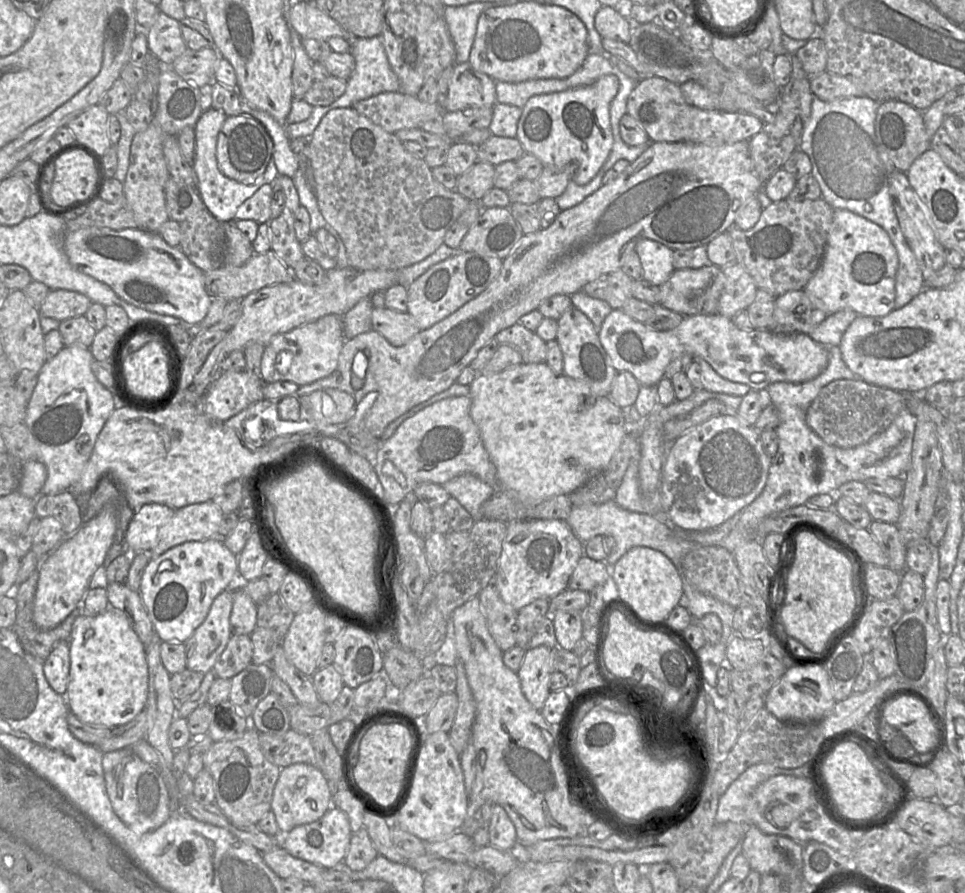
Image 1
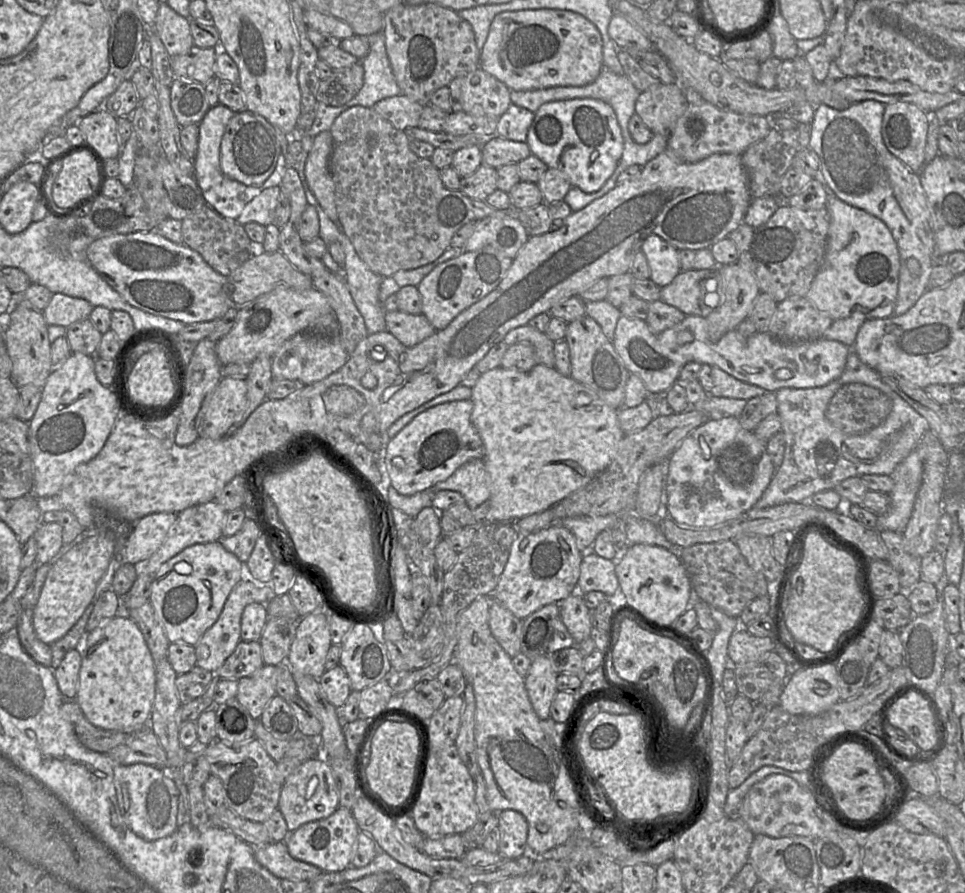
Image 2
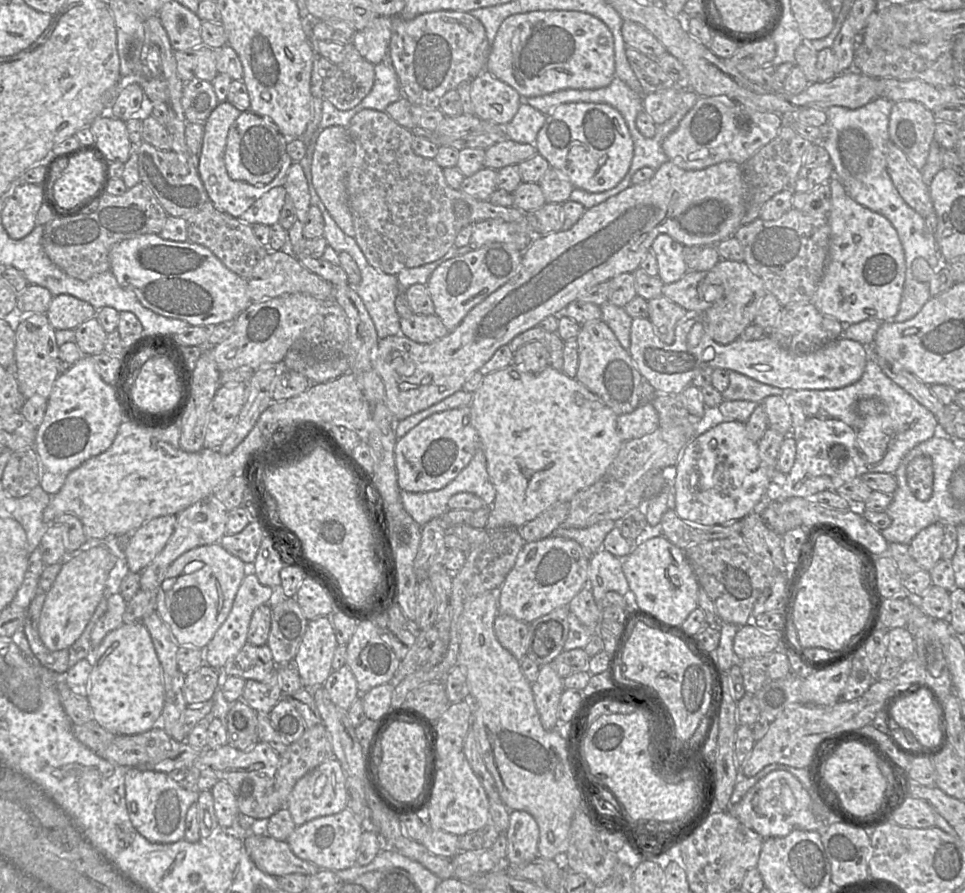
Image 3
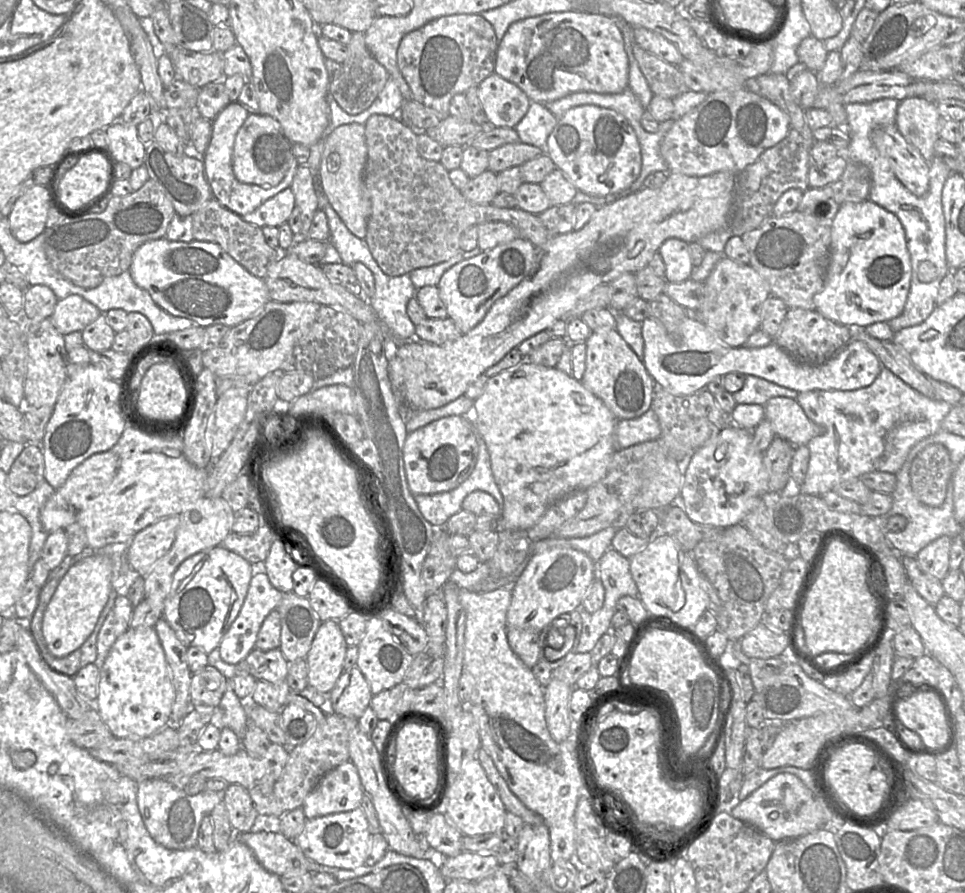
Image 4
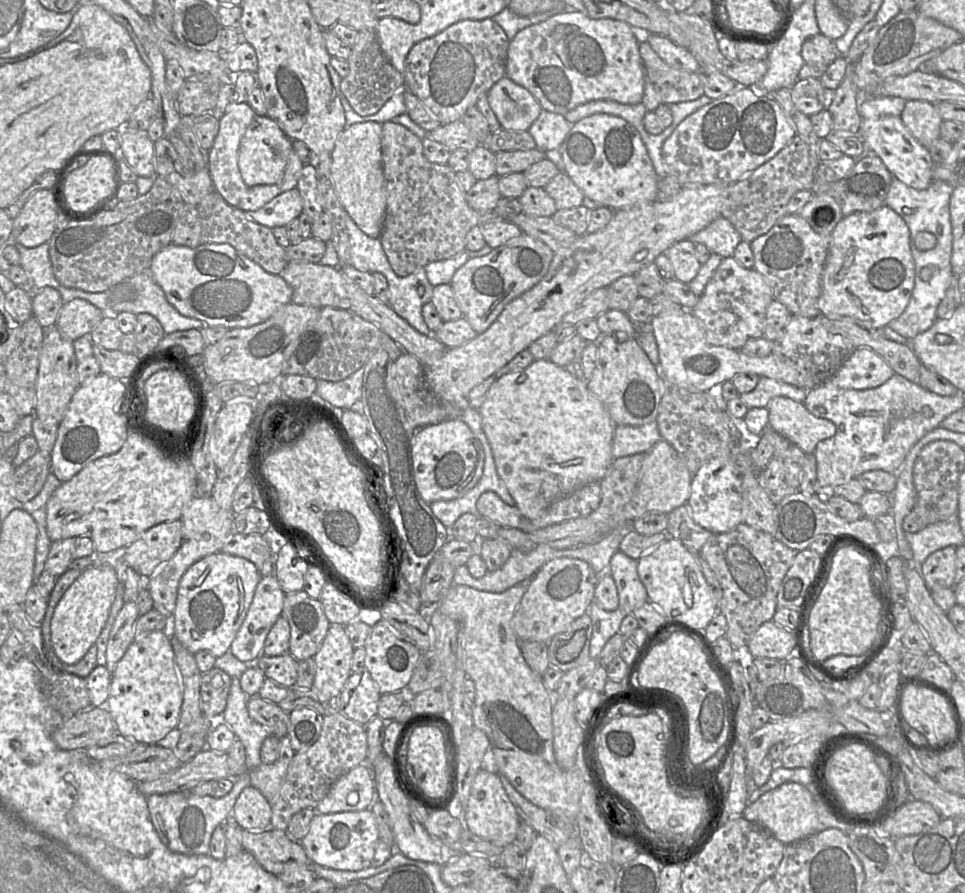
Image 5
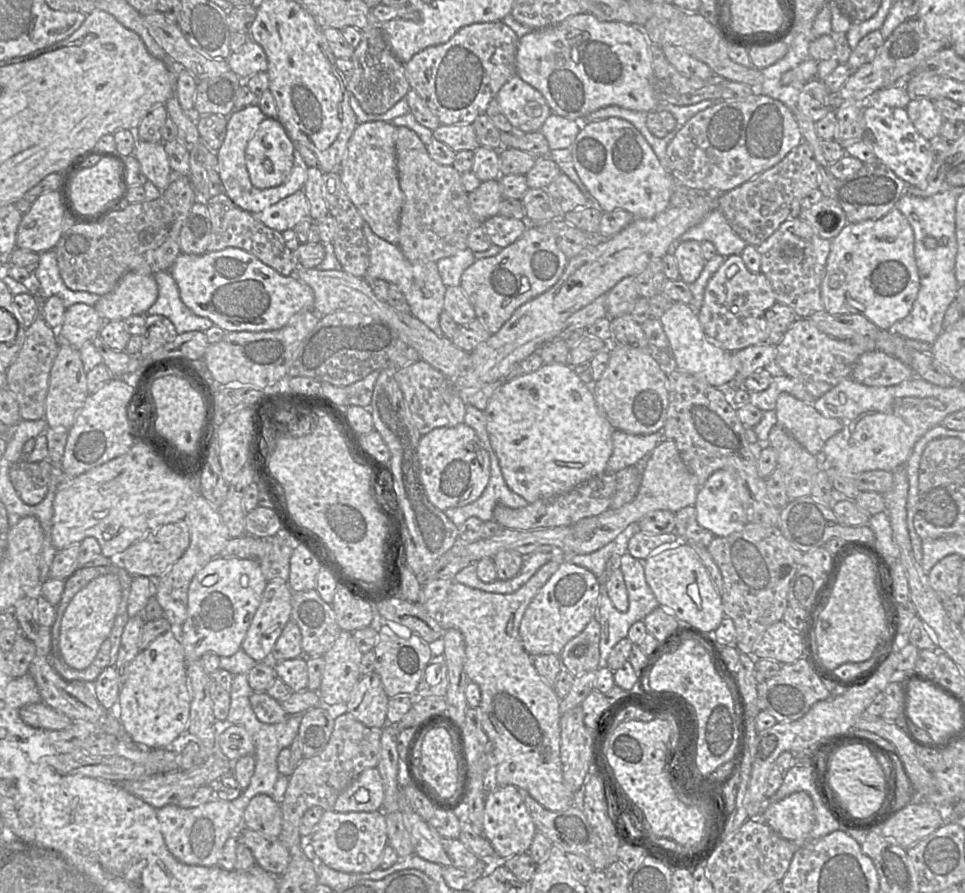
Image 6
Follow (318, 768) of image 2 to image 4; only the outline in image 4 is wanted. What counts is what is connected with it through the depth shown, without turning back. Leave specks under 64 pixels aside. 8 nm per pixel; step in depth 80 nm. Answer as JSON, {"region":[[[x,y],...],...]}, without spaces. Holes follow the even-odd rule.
{"region":[[[348,761],[327,772],[302,805],[307,820],[360,807],[365,795],[355,765]]]}

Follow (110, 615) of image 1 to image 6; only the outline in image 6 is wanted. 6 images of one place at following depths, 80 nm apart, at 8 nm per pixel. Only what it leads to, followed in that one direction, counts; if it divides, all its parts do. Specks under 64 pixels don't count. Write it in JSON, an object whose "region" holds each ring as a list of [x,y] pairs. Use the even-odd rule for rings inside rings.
{"region":[[[172,632],[158,636],[128,664],[118,702],[109,710],[120,720],[131,740],[146,749],[165,748],[187,731],[190,689],[186,661],[183,647]]]}

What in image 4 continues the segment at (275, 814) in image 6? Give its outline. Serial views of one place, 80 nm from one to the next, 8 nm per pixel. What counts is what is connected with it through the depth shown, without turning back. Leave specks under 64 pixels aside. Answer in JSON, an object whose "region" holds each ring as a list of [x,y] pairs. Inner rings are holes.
{"region":[[[229,784],[222,801],[228,811],[231,826],[236,834],[251,831],[258,812],[248,791],[239,784]]]}

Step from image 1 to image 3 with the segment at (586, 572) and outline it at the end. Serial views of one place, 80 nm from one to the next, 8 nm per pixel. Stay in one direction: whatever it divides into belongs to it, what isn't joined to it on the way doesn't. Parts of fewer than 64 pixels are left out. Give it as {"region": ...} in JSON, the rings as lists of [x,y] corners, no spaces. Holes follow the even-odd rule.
{"region":[[[604,549],[589,558],[587,585],[596,601],[600,601],[609,591],[623,596],[630,591],[621,559]]]}

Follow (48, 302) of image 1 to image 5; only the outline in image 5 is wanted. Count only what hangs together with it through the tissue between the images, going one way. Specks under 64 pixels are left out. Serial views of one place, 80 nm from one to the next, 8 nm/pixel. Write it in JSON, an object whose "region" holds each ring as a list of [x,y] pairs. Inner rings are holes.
{"region":[[[73,299],[64,303],[56,327],[70,341],[89,336],[105,313],[84,299]]]}

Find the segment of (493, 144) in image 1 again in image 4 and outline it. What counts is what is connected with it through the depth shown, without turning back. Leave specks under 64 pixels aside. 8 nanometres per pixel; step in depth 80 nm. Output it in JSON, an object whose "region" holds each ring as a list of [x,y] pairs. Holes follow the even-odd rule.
{"region":[[[523,142],[505,144],[489,151],[489,169],[498,174],[543,155],[542,149]]]}

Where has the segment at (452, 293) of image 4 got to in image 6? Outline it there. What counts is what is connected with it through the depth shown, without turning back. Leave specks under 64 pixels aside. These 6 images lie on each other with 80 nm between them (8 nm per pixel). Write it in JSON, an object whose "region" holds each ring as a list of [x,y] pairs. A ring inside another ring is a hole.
{"region":[[[529,226],[524,234],[497,255],[476,260],[461,276],[460,287],[470,301],[476,319],[495,334],[514,311],[550,289],[562,275],[568,258],[557,246],[555,238]]]}

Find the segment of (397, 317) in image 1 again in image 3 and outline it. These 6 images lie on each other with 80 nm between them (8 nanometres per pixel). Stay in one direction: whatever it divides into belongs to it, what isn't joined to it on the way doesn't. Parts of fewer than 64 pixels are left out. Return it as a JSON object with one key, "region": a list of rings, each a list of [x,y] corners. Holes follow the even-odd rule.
{"region":[[[412,314],[402,317],[400,327],[401,335],[421,344],[435,342],[450,332],[437,315]]]}

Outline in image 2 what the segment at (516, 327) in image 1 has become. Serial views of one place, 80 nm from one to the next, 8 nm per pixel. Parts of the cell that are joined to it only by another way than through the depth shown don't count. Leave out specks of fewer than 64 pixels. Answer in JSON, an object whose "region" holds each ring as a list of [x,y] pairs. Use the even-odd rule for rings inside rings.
{"region":[[[520,326],[509,331],[503,339],[508,346],[528,342],[535,351],[537,364],[555,368],[554,344],[544,332],[529,326]]]}

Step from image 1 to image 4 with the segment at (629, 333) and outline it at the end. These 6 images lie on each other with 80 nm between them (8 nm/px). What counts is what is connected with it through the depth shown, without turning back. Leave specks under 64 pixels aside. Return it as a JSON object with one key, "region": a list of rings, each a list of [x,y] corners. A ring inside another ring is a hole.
{"region":[[[687,311],[687,317],[680,323],[680,341],[670,338],[664,325],[657,319],[648,317],[641,325],[644,340],[642,362],[650,377],[674,395],[694,394],[706,389],[714,377],[731,372],[754,375],[798,393],[812,390],[850,391],[871,385],[882,369],[880,360],[867,344],[855,339],[826,363],[810,364],[794,359],[774,341],[759,348],[727,346],[696,317],[694,311]]]}

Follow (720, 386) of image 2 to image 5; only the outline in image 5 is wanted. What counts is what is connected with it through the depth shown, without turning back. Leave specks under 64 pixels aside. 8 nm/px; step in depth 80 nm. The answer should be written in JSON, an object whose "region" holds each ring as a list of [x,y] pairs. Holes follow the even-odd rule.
{"region":[[[760,377],[757,386],[750,392],[740,394],[740,400],[750,408],[766,407],[777,396],[784,396],[803,403],[807,390],[780,380]]]}

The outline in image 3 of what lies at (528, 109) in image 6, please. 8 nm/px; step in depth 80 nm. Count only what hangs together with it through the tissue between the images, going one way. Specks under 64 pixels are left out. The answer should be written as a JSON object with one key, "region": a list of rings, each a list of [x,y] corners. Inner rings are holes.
{"region":[[[487,70],[470,81],[474,114],[498,125],[506,125],[522,104],[521,95]]]}

